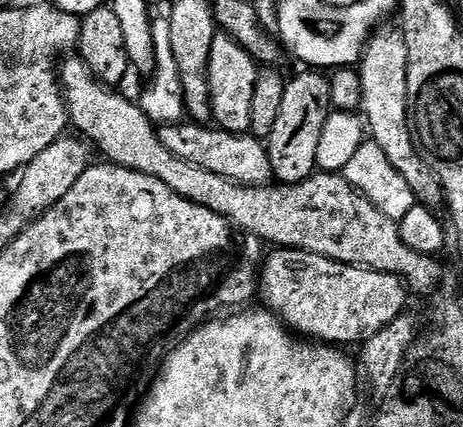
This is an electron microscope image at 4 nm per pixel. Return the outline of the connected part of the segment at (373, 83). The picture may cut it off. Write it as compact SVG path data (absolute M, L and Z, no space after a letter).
M379 26L366 42L366 50L363 51L360 66L357 68L362 86L360 111L364 116L369 138L388 155L388 160L411 186L417 202L434 209L437 208L437 203L443 202L444 192L437 175L419 155L418 147L414 143L414 134L410 132L408 45L397 26L386 26Z

